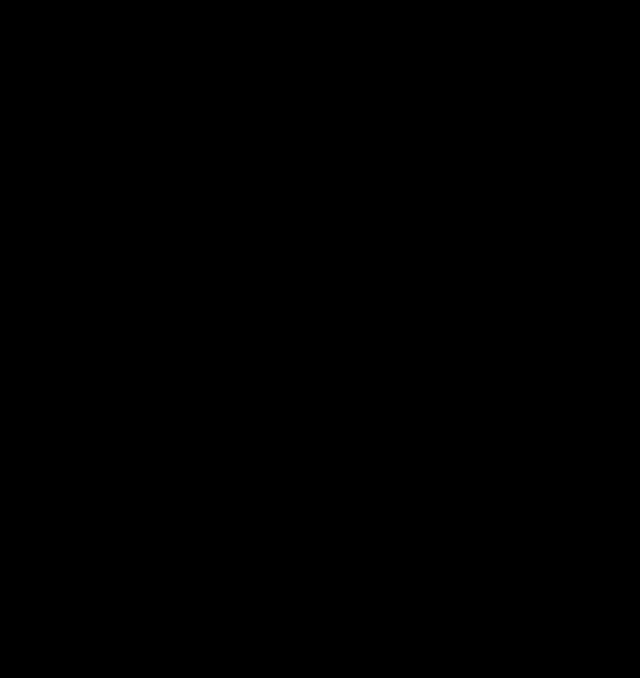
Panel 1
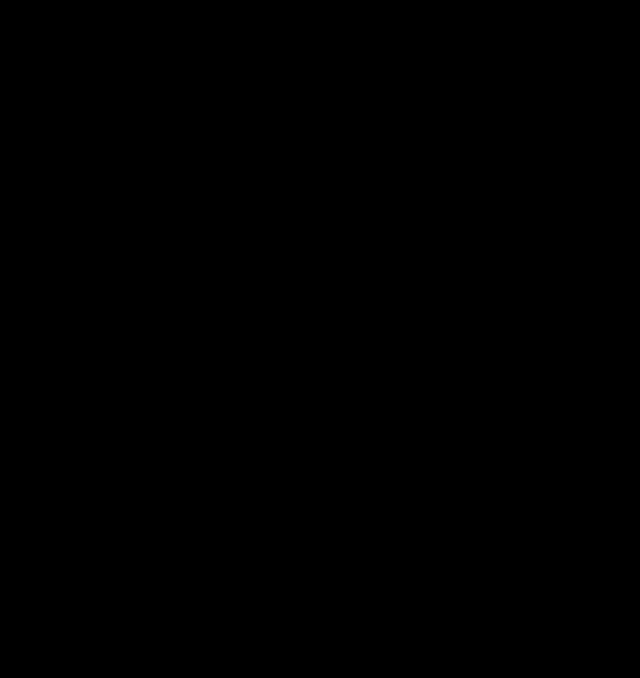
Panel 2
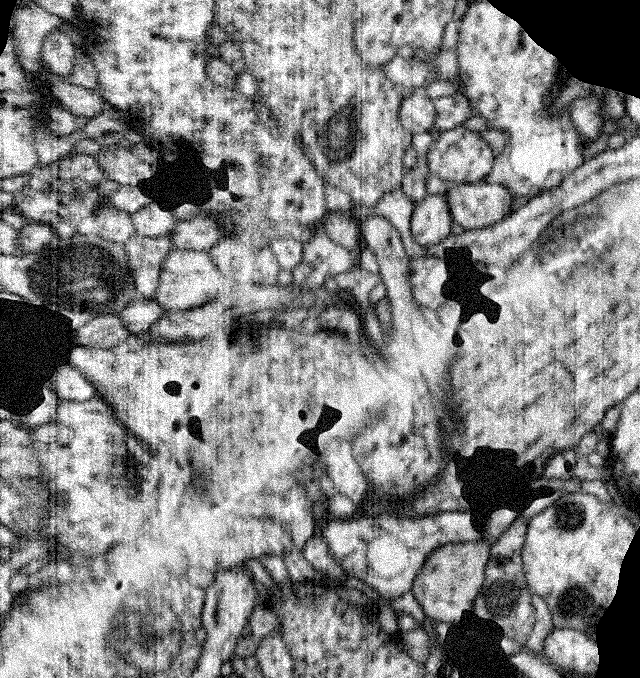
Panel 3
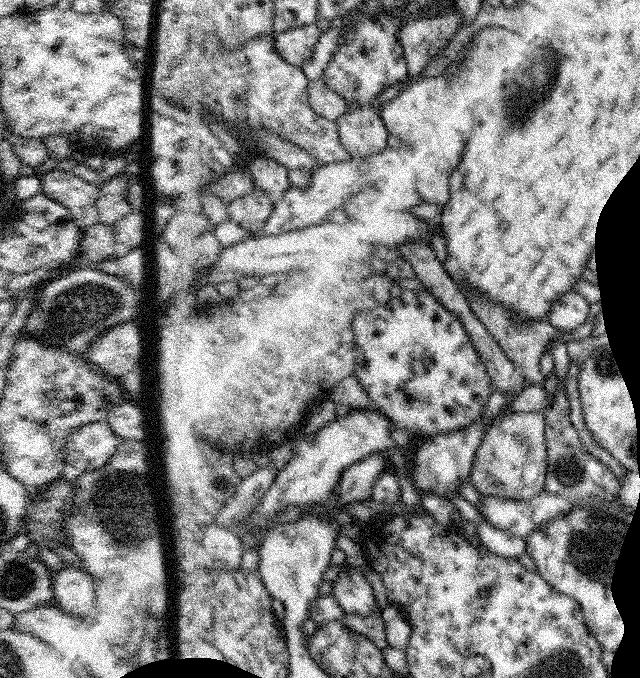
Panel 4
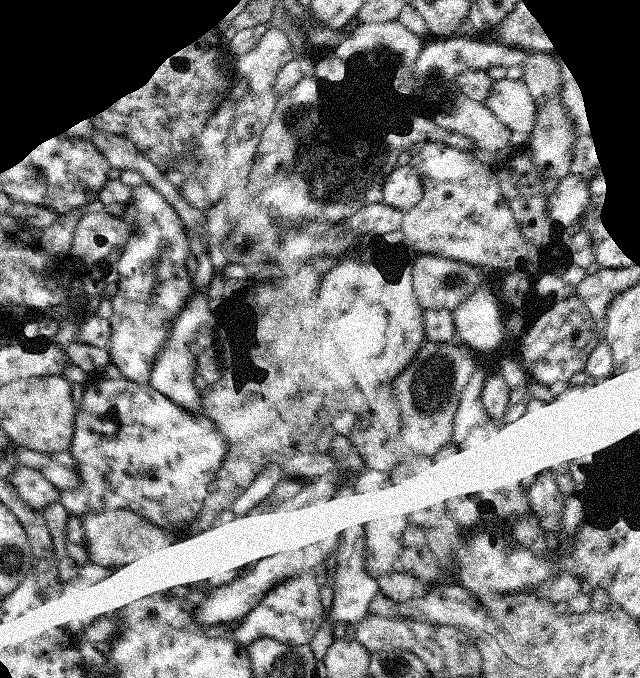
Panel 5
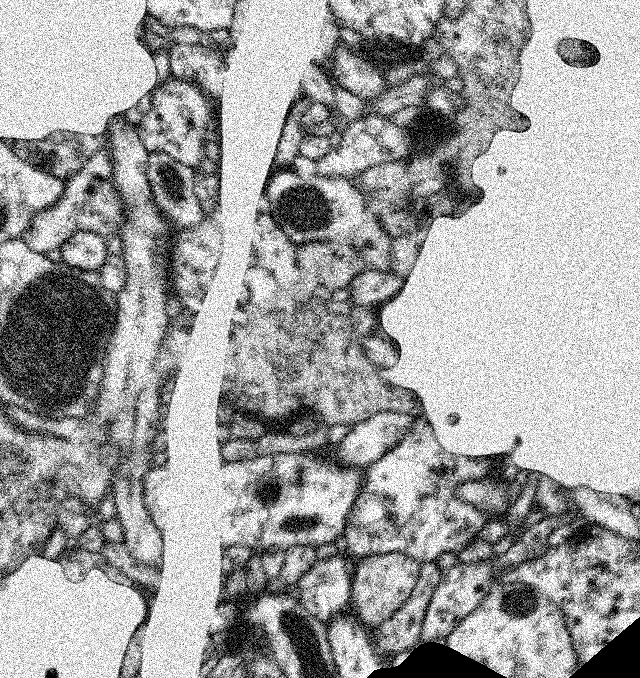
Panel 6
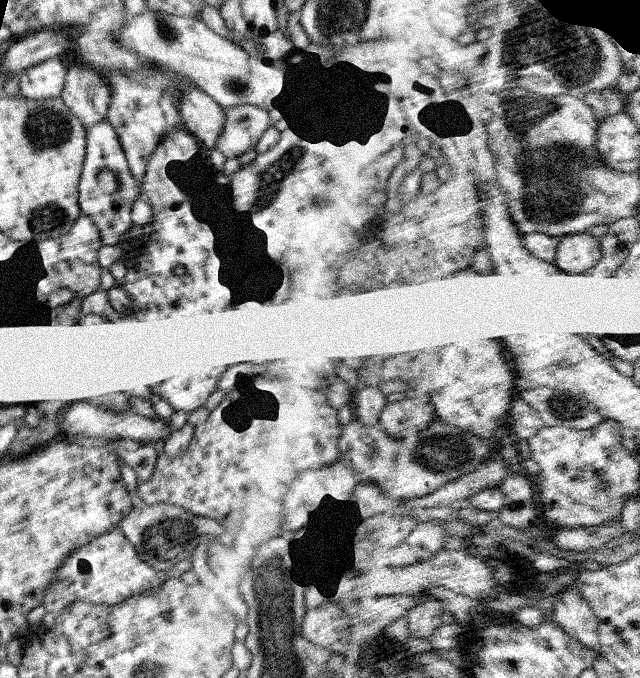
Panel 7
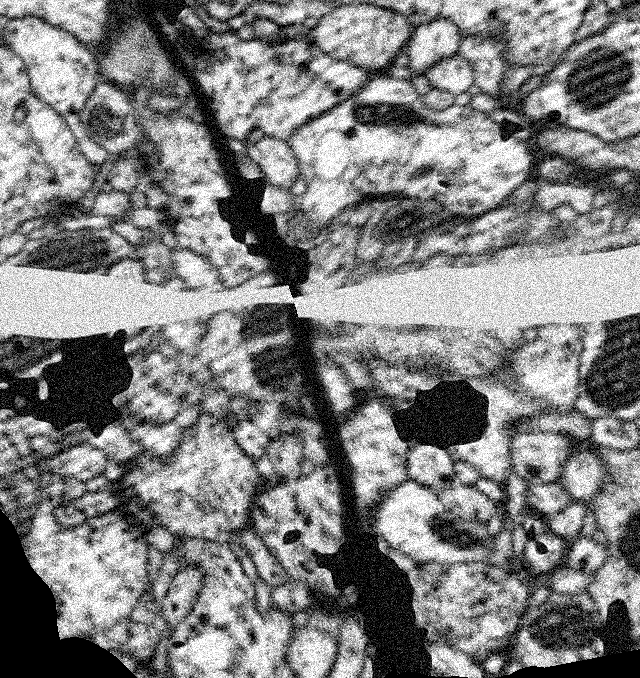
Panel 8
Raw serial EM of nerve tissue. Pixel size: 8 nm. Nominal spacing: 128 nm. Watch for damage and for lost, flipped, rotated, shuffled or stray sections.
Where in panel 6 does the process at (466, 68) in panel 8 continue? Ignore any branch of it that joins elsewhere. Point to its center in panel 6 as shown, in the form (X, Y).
(326, 587)

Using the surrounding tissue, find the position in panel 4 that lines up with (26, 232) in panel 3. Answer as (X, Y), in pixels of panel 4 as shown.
(14, 289)

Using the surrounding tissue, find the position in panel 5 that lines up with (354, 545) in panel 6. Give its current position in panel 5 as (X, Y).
(91, 385)

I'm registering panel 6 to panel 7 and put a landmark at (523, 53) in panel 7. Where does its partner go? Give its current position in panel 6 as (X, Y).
(16, 454)

